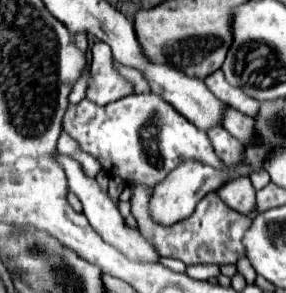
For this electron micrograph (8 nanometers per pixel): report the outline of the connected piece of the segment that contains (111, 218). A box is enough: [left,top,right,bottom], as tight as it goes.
[55,152,159,262]

